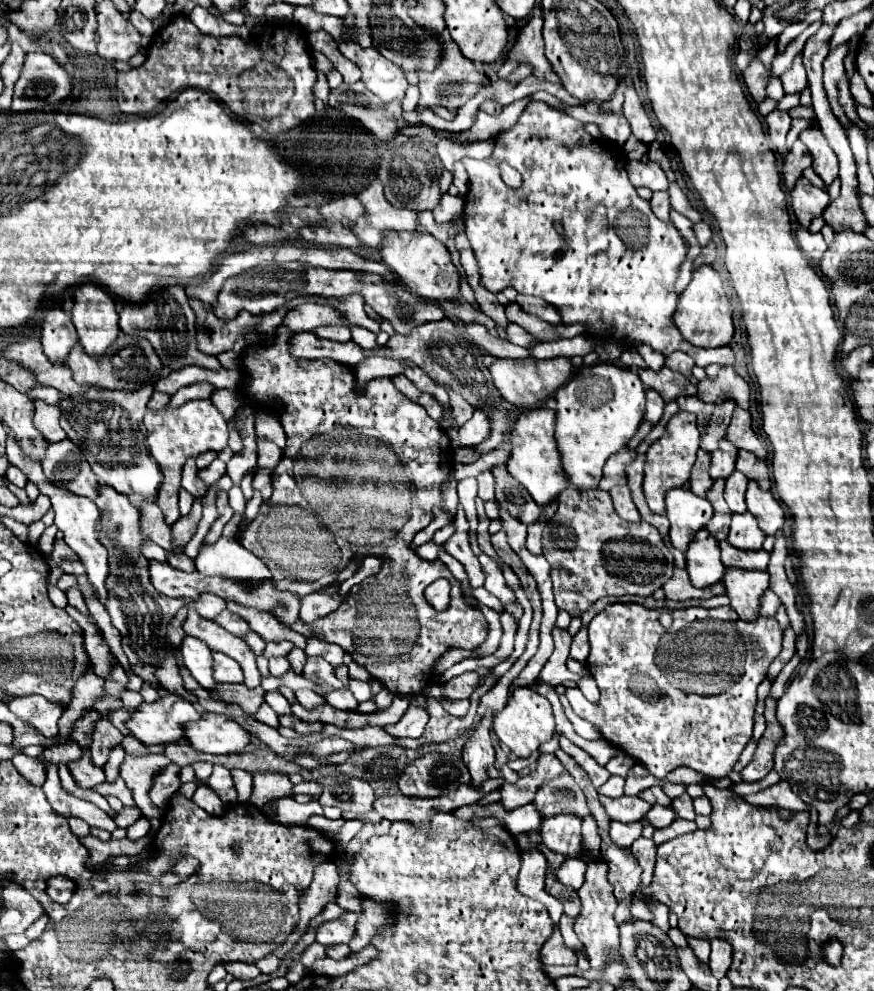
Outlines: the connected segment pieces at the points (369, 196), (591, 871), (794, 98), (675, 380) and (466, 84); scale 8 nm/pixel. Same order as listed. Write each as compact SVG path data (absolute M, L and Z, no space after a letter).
M372 181L356 197L366 209L366 215L354 221L354 235L360 241L360 245L378 247L382 241L384 229L394 229L394 231L414 231L416 229L418 213L410 209L392 207L382 195L380 181Z
M598 857L598 861L588 861L586 881L578 889L578 897L582 901L582 913L576 919L574 931L580 937L580 941L584 943L584 947L586 947L592 967L604 967L604 965L610 965L612 961L616 961L618 947L620 947L618 923L614 921L616 897L612 895L612 885L610 885L606 875L608 875L608 865L606 865L606 861L602 861L602 857Z
M794 93L794 95L784 95L780 101L778 101L778 111L790 111L790 109L794 109L794 107L798 107L800 105L800 95L798 93Z
M664 367L658 373L652 369L638 369L638 375L640 375L642 383L648 389L658 391L666 403L678 399L680 395L694 395L696 393L694 385L682 373L676 373L668 367Z
M448 37L442 39L442 65L434 69L432 73L418 69L418 87L420 87L420 107L434 107L434 105L444 105L444 107L460 107L458 103L464 103L466 99L474 97L476 91L482 87L482 73L476 71L474 63L462 57L458 51L458 45Z

